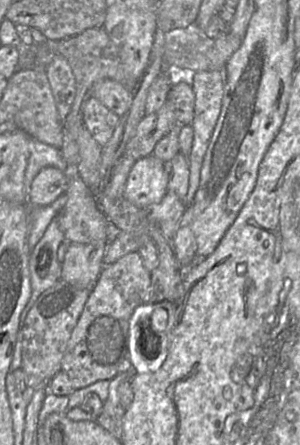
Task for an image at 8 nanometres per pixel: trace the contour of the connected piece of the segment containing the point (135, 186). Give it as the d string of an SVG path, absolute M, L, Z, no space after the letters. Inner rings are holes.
M154 154L136 160L128 176L124 198L144 209L159 203L168 191L164 163Z

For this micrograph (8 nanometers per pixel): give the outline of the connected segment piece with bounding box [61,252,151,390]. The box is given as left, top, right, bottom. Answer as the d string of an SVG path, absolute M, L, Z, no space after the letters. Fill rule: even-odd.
M132 252L115 263L104 266L96 286L91 291L82 314L72 331L61 367L69 376L74 390L99 380L111 380L122 372L132 372L129 357L129 322L135 309L151 300L151 272L146 269L139 252Z

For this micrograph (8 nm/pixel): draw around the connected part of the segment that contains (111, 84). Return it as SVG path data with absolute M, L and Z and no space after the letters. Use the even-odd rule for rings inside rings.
M103 79L94 84L92 97L120 117L131 107L133 93L115 80Z

